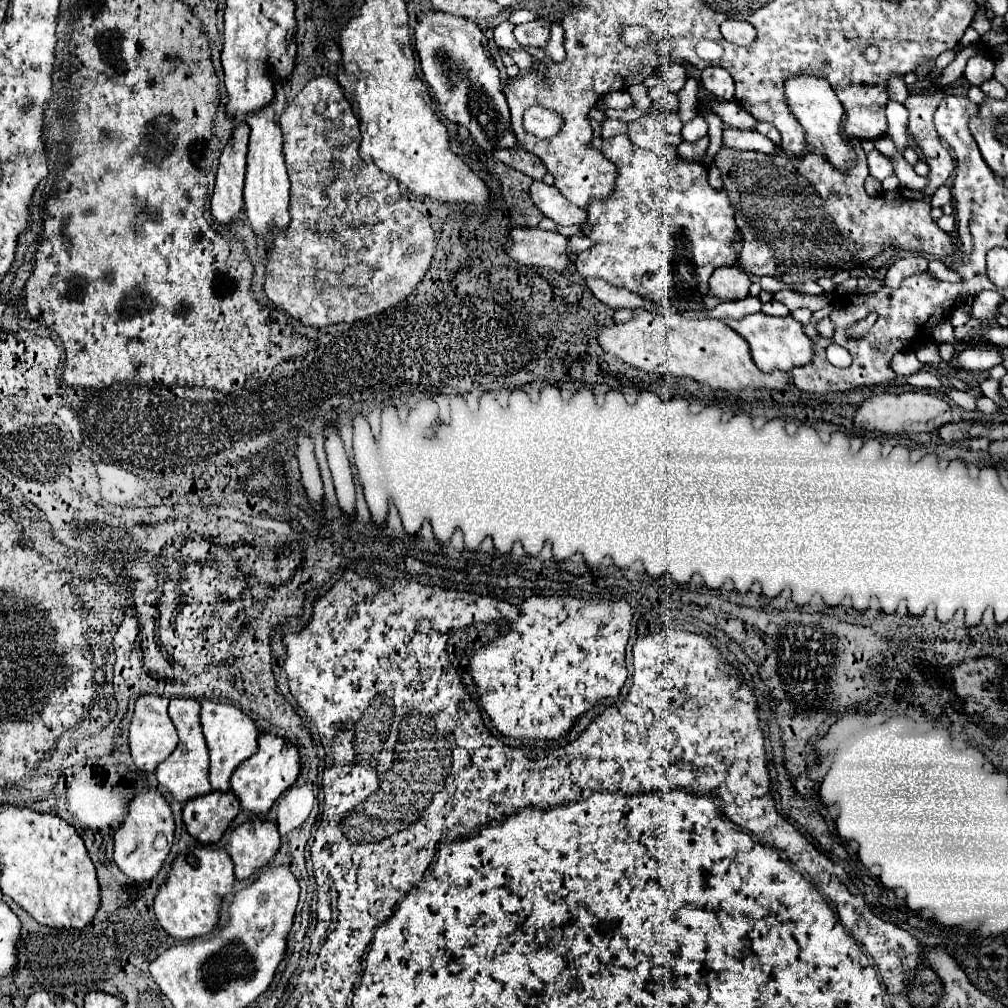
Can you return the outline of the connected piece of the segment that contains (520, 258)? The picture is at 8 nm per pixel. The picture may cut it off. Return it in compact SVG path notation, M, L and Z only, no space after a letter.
M540 227L512 229L510 237L514 245L506 245L506 249L516 263L532 267L550 267L554 271L564 271L568 267L568 237L552 231L542 231Z

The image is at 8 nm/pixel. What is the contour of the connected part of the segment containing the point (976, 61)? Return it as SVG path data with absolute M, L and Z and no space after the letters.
M977 55L968 60L964 79L970 85L980 85L980 83L992 79L992 75L994 75L994 63L989 63L989 58Z

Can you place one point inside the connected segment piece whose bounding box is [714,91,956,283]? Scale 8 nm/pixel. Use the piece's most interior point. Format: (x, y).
(792, 218)

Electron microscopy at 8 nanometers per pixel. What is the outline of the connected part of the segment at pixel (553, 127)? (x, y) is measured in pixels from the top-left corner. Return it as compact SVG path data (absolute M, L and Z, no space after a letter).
M530 107L524 113L524 129L536 137L552 137L560 131L562 117L554 111L544 111L542 107Z

